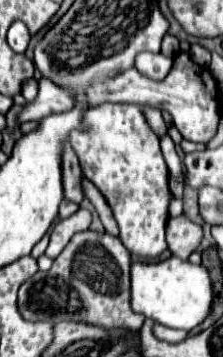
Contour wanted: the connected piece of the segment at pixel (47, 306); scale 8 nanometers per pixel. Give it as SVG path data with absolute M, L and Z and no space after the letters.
M85 231L73 237L67 247L61 251L61 255L55 259L53 267L45 273L39 271L33 277L29 277L19 287L19 313L27 321L57 321L57 319L77 319L87 323L97 323L103 327L127 327L131 331L139 331L143 325L143 315L135 313L131 309L131 255L123 247L123 243L117 237L103 237L103 233Z

